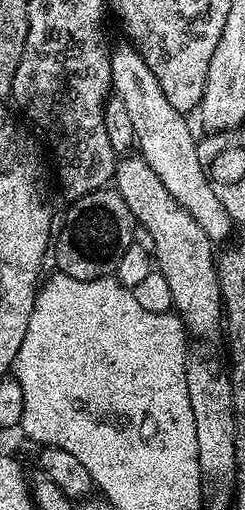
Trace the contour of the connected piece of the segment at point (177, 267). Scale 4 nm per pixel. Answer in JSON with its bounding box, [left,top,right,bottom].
[112,155,223,337]

